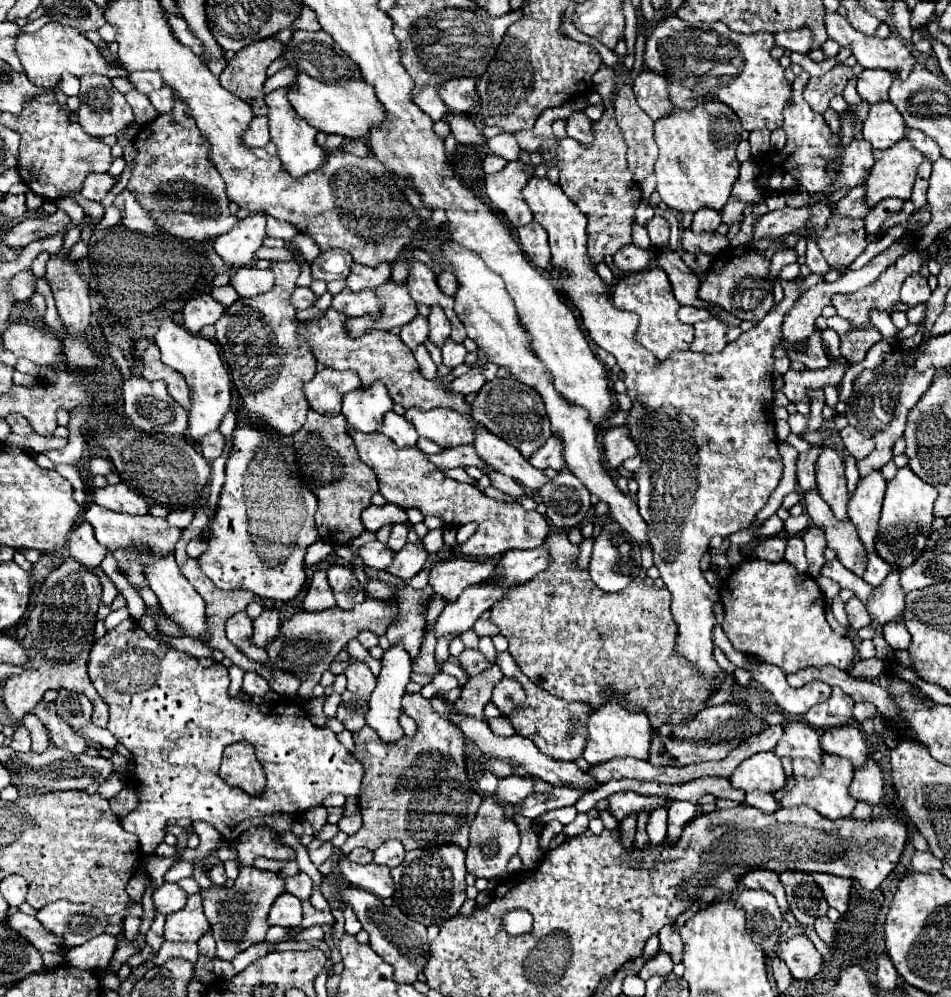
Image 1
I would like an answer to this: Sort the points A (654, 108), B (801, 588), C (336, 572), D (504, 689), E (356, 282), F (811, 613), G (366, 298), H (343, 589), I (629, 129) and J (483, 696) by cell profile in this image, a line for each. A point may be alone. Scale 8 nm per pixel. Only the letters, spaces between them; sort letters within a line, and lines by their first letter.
A
B F
C H
D
E
G
I
J

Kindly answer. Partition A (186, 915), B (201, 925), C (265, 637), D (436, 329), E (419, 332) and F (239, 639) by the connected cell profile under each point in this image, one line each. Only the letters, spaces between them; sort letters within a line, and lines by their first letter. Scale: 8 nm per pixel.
A B
C
D
E
F

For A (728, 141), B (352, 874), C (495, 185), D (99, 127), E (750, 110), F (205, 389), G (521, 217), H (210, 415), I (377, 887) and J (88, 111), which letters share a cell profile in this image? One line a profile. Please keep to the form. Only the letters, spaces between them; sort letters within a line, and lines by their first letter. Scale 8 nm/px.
A
B I
C G
D J
E
F H

